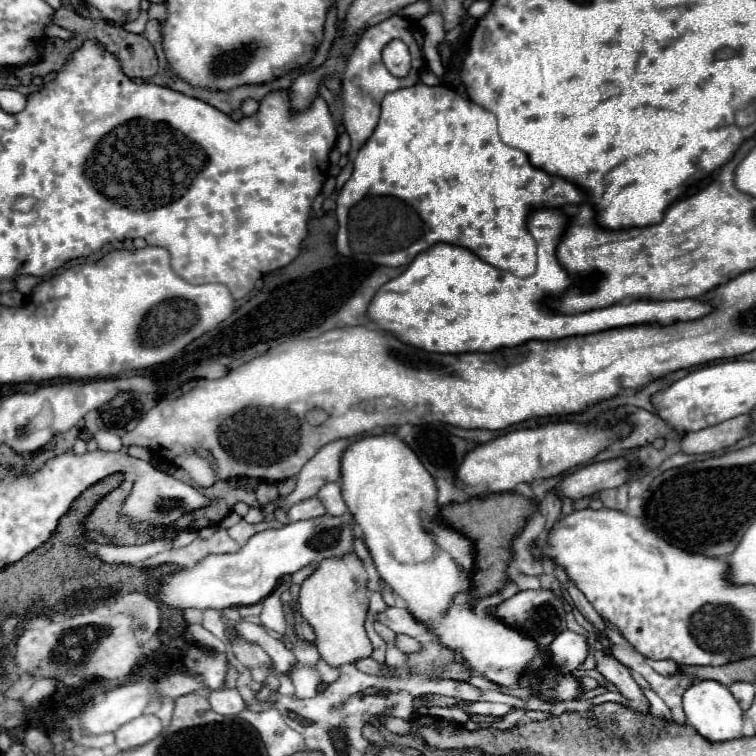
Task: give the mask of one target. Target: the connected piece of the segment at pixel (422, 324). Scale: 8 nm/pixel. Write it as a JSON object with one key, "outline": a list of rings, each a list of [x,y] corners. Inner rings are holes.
{"outline":[[[544,208],[534,210],[528,218],[528,230],[534,234],[534,240],[538,244],[538,268],[536,274],[528,278],[518,278],[512,272],[504,272],[500,268],[494,268],[486,264],[484,260],[476,258],[470,250],[464,250],[460,246],[448,246],[448,244],[436,244],[432,250],[426,250],[424,254],[418,254],[412,264],[394,280],[386,282],[376,296],[372,298],[368,306],[368,318],[384,332],[394,334],[400,342],[410,344],[414,348],[426,350],[426,352],[440,352],[440,354],[462,354],[462,352],[494,352],[498,348],[506,346],[520,346],[528,340],[556,340],[566,336],[580,336],[580,334],[594,334],[600,330],[610,328],[624,328],[624,326],[638,326],[638,324],[674,324],[674,322],[686,322],[696,320],[708,314],[712,310],[702,300],[672,300],[672,302],[648,302],[648,300],[632,300],[630,304],[614,304],[600,310],[590,310],[582,314],[554,314],[548,312],[544,302],[548,300],[548,294],[562,294],[572,280],[568,278],[566,270],[556,260],[556,246],[558,240],[568,224],[568,218],[560,210]]]}

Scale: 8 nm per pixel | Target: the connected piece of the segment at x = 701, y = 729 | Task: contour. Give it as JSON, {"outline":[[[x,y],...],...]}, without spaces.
{"outline":[[[714,680],[694,682],[684,692],[684,712],[686,712],[686,722],[708,742],[726,742],[742,736],[744,712],[734,700],[734,696],[730,694],[730,690],[720,682],[714,682]]]}

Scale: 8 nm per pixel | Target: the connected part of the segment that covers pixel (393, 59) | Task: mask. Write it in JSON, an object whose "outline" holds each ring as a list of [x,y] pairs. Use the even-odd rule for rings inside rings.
{"outline":[[[392,40],[382,50],[382,60],[384,60],[384,66],[388,68],[388,72],[398,78],[402,78],[410,72],[410,52],[408,52],[408,46],[400,40]]]}

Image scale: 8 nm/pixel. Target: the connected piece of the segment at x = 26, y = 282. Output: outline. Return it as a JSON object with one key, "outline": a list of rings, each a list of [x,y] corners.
{"outline":[[[24,276],[24,278],[18,278],[18,292],[22,292],[24,296],[30,294],[38,284],[40,284],[40,278],[32,278],[32,276]]]}

